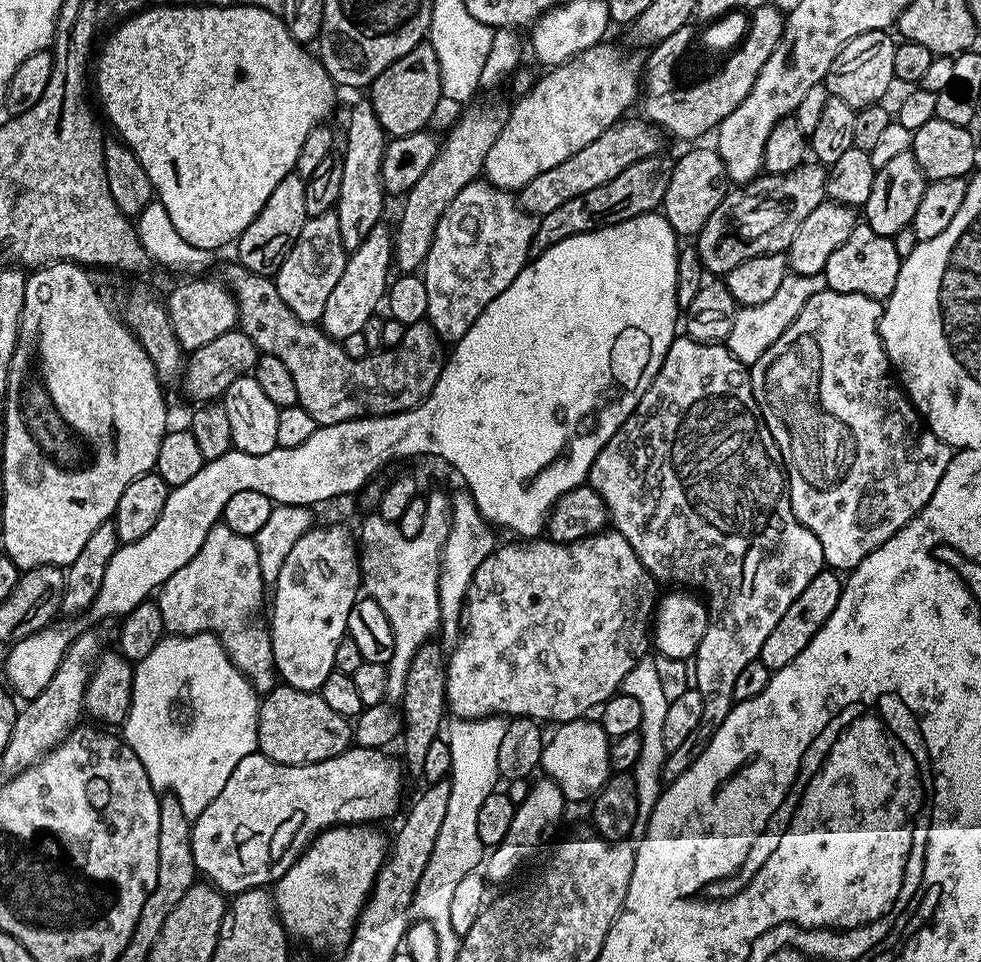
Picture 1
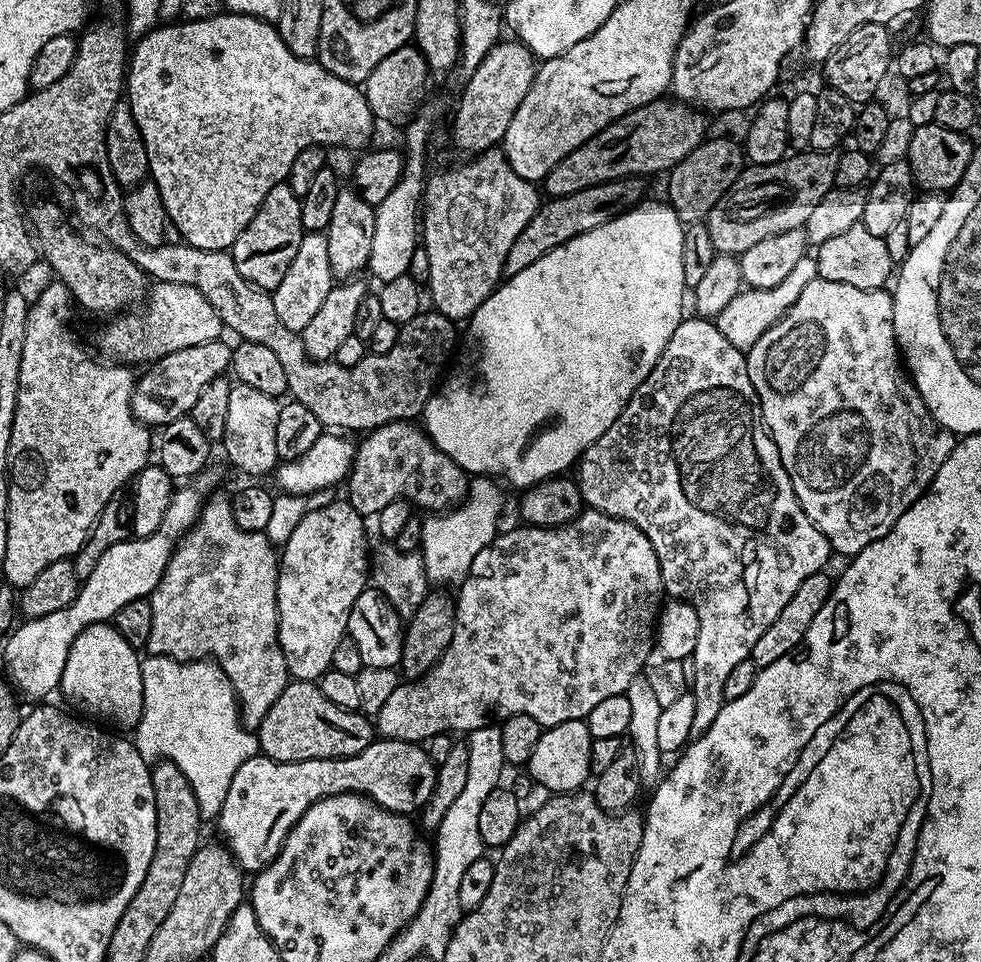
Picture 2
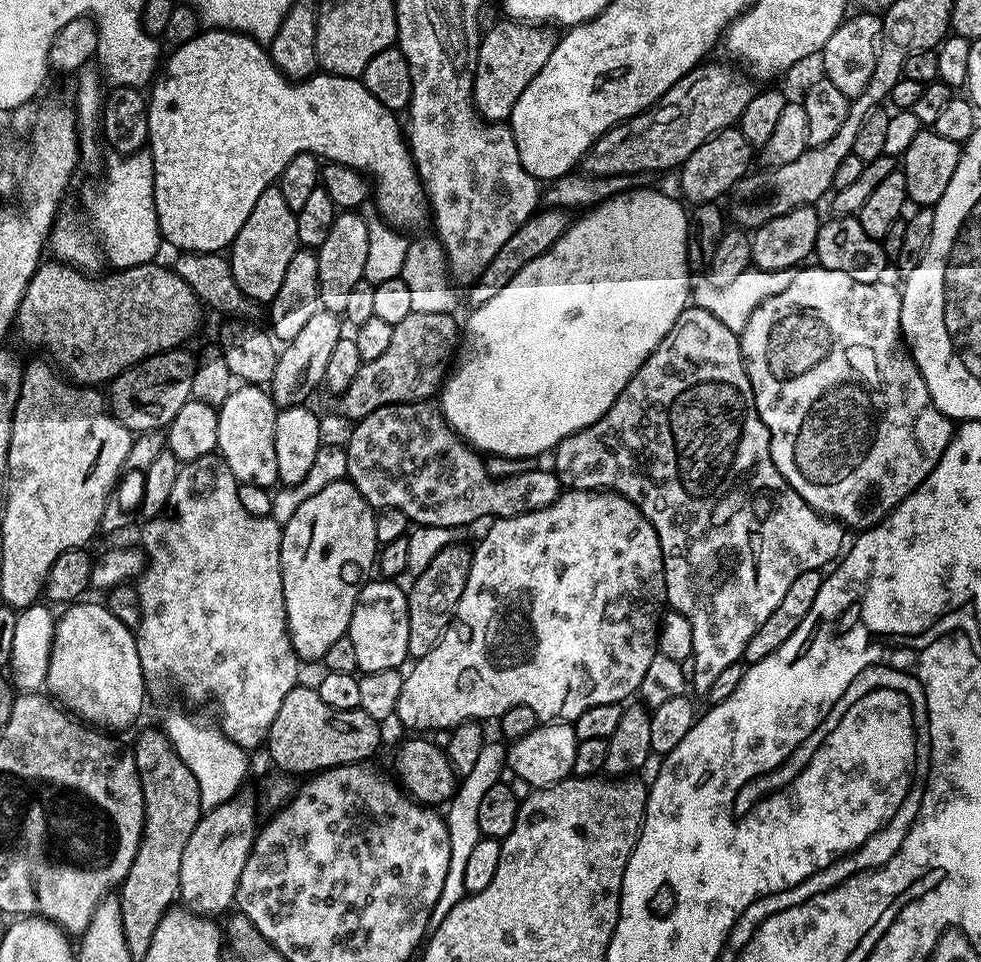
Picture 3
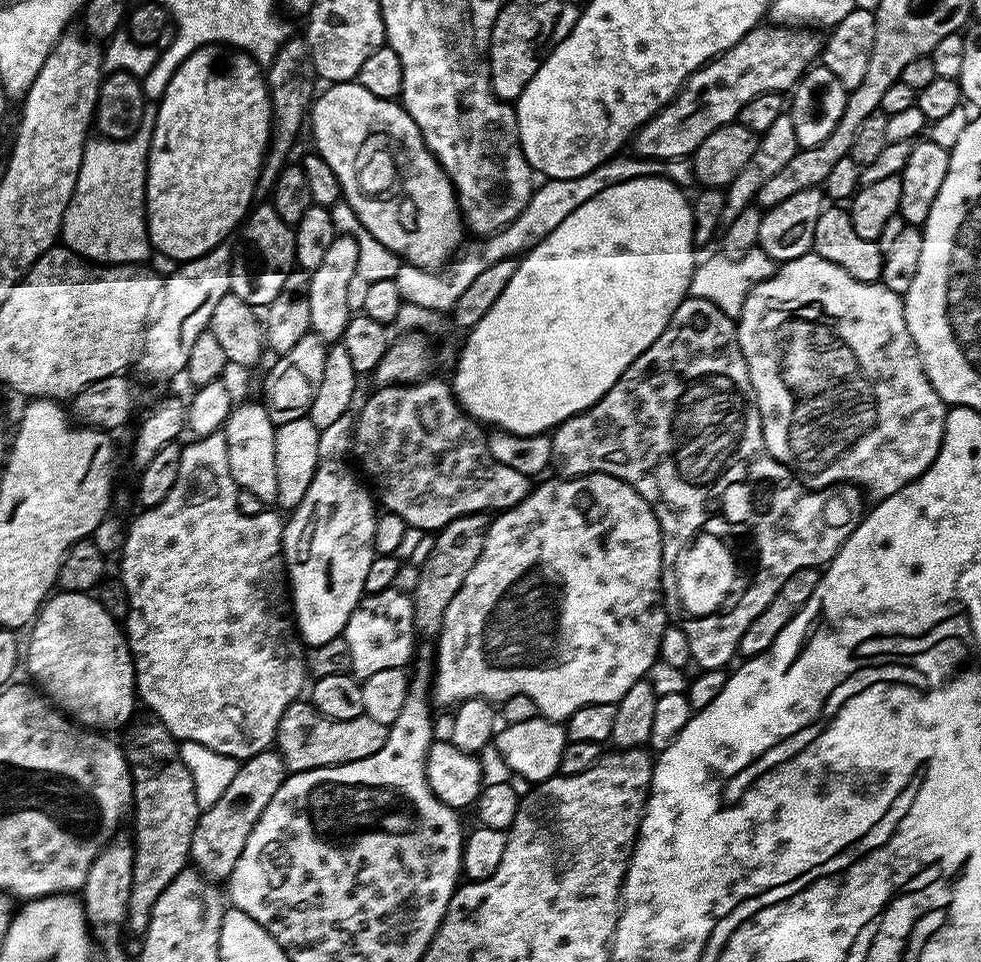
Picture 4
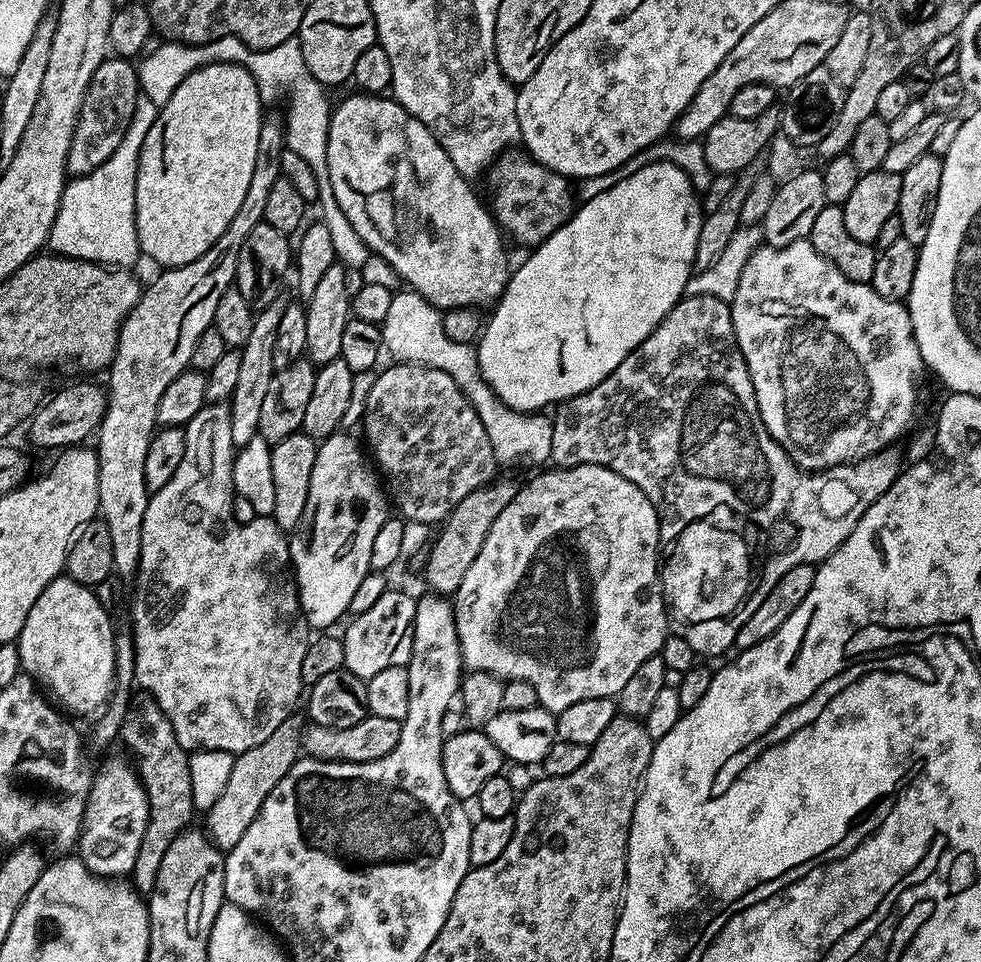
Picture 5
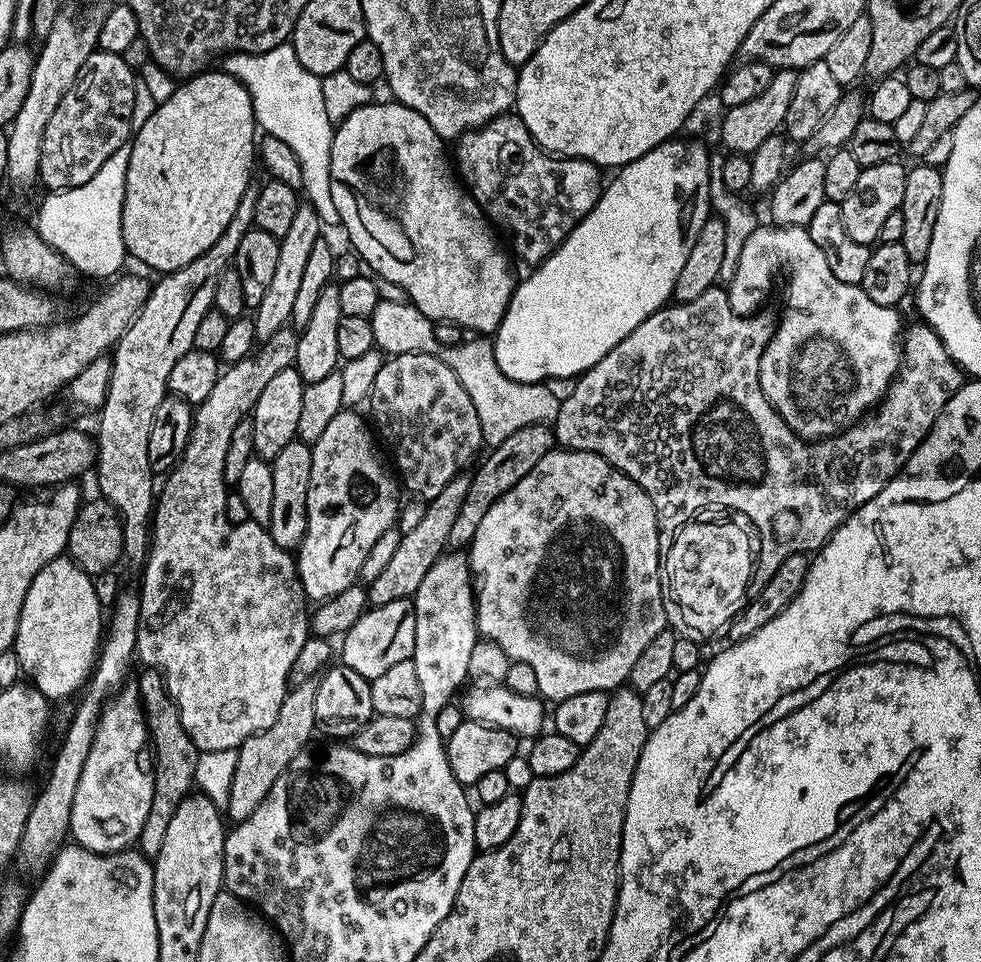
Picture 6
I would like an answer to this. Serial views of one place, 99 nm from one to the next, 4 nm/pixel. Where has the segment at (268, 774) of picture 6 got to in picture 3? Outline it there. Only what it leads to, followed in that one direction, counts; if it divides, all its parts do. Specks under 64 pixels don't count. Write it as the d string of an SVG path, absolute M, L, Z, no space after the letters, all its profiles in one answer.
M237 794L222 806L207 809L201 815L198 826L194 826L194 834L186 841L186 850L182 850L182 871L179 872L180 895L183 907L201 916L209 918L219 917L219 912L224 912L233 907L238 890L238 878L242 878L242 866L246 866L246 858L252 849L252 841L256 838L258 823L256 824L256 804L245 794Z

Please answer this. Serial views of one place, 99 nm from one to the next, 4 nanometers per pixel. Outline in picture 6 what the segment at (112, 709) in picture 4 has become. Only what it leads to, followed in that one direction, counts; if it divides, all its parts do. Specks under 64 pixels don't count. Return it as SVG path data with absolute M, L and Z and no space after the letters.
M67 555L54 558L38 570L30 590L26 590L26 602L22 602L22 614L18 622L18 634L14 650L18 654L21 673L49 702L75 697L88 683L96 667L96 659L102 645L102 609L98 594L94 594L93 577L82 571Z

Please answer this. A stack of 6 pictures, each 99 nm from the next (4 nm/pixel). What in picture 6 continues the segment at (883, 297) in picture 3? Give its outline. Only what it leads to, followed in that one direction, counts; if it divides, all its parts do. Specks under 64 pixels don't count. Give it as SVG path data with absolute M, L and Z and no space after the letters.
M758 226L754 234L746 238L742 254L738 254L738 266L726 284L730 306L740 316L749 316L763 309L766 304L764 299L772 288L772 279L779 274L780 267L796 260L796 297L789 302L784 316L782 312L776 335L761 358L763 389L777 414L796 436L812 442L817 438L839 435L857 420L869 415L895 380L902 363L900 316L895 307L878 306L878 302L867 296L859 284L838 282L822 250L814 246L814 238L810 238L807 227L767 227Z

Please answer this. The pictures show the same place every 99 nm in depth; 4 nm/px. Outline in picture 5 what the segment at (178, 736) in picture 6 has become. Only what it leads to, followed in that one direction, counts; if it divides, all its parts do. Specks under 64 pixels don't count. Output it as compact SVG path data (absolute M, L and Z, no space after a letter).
M143 690L137 691L129 699L119 739L124 740L125 746L128 747L127 755L134 761L134 767L144 784L148 799L146 834L142 834L142 846L138 846L138 858L130 874L131 883L136 891L148 894L158 878L162 858L166 858L166 850L170 850L170 842L174 842L177 834L189 827L188 819L194 816L189 753L185 752L184 747L178 742L174 726L170 726L170 718L166 718L162 706L158 706L155 698Z

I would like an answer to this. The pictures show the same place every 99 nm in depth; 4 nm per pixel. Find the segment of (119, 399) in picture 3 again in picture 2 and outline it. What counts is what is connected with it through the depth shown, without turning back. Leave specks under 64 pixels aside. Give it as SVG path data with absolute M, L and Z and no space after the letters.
M221 338L202 342L202 346L186 346L151 363L133 385L131 410L136 420L148 428L161 428L187 417L209 382L231 367L233 345L226 340Z

